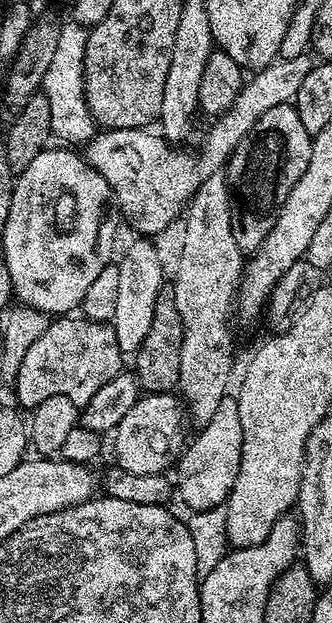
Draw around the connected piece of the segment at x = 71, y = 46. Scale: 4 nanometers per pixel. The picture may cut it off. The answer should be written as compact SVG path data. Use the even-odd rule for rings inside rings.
M73 22L62 24L60 30L60 42L56 46L56 58L54 67L49 76L44 78L42 88L51 104L51 126L53 135L59 136L59 141L70 146L85 145L93 139L96 133L96 125L92 114L88 110L86 101L86 83L84 82L84 50L88 32L85 28L79 28ZM67 140L67 141L66 141Z

